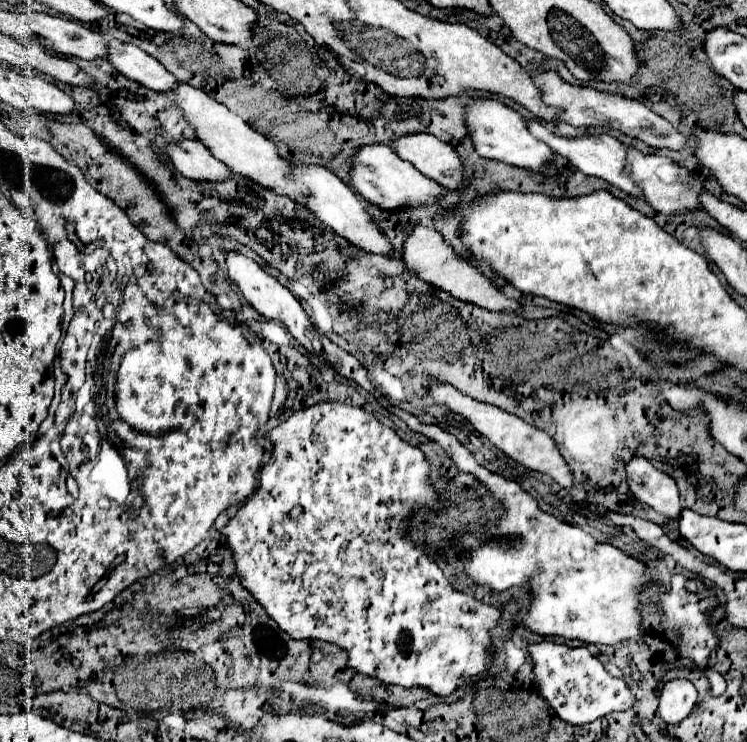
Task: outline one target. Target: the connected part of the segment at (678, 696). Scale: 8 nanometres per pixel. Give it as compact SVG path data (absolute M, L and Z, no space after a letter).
M686 679L665 683L659 697L659 713L667 723L679 723L685 719L698 700L694 685Z

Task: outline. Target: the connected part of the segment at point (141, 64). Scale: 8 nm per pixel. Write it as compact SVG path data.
M113 39L109 43L109 61L113 67L117 67L121 75L137 83L143 83L145 87L157 93L171 93L181 83L157 59L129 43Z

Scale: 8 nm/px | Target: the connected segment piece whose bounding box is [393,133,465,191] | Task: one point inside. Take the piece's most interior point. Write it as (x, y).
(439, 161)

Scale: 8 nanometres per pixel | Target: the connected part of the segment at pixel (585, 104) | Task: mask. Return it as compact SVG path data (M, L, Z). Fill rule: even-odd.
M535 71L531 73L531 77L535 85L541 87L543 101L551 107L557 107L561 111L559 117L573 127L585 127L585 129L587 127L607 127L607 129L621 131L623 135L641 139L645 145L653 149L675 149L675 151L687 149L687 137L681 135L667 119L653 113L649 107L645 107L641 101L627 99L621 95L609 95L609 93L603 93L591 87L573 87L565 83L555 71L545 71L545 73Z

